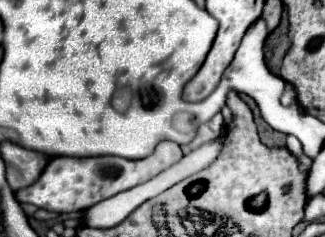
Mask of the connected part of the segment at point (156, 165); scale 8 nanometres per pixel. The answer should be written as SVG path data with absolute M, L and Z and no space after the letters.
M160 142L156 150L142 160L126 160L116 156L98 156L98 158L58 156L58 158L50 158L40 178L34 184L30 184L30 188L22 188L22 192L16 192L16 198L18 202L28 202L48 212L58 212L58 214L80 212L100 200L106 200L118 192L124 192L128 188L134 188L154 178L158 172L176 164L180 158L182 158L182 150L176 142Z

